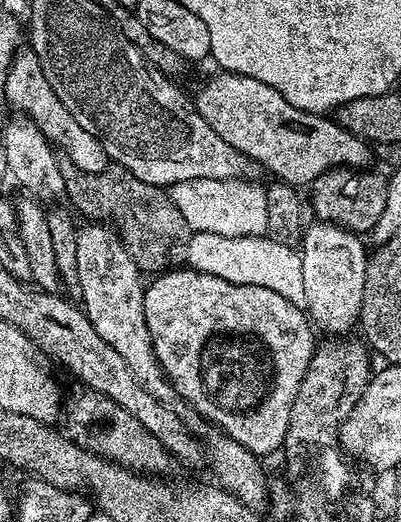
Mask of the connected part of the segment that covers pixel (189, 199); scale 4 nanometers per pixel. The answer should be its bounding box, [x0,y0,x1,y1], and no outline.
[168,179,267,237]

